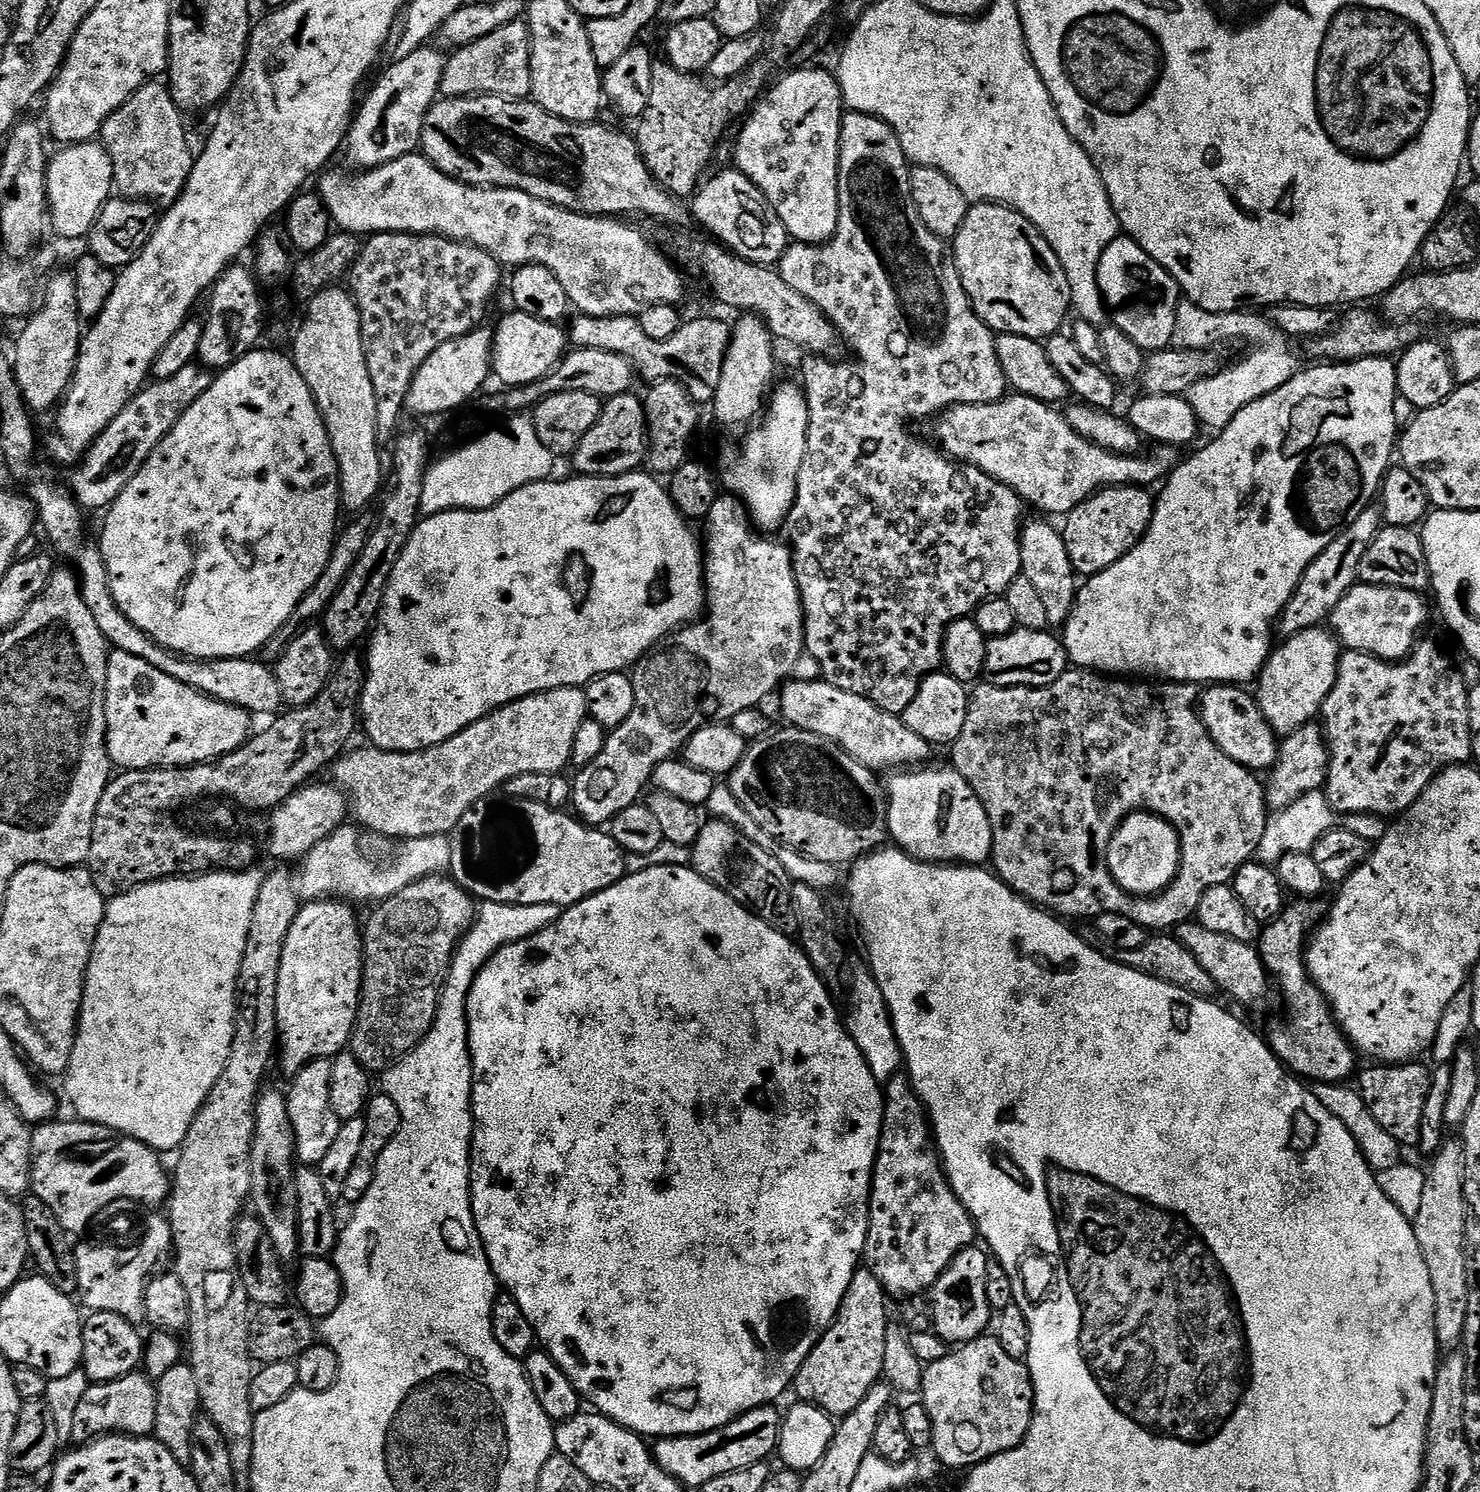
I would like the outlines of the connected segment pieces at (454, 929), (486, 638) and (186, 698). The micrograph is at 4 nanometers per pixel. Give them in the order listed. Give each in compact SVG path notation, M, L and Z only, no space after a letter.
M444 874L426 876L398 890L398 894L387 896L373 908L376 909L368 925L365 923L362 928L364 969L360 979L360 1011L352 1028L350 1050L369 1074L383 1074L397 1060L416 1049L432 1028L436 1007L440 1005L440 993L444 991L444 980L448 977L448 965L452 963L452 953L472 927L478 908L473 897Z
M644 470L627 472L621 476L582 476L577 475L576 480L556 480L549 478L539 480L533 484L522 486L514 490L502 502L498 502L489 508L482 510L466 510L459 508L453 512L439 512L433 516L424 516L420 523L412 529L412 537L406 542L394 570L390 574L388 589L384 592L384 601L380 607L380 615L376 617L376 623L370 632L368 644L368 656L366 655L366 671L364 674L364 689L360 695L360 706L358 709L359 719L362 721L362 732L369 736L371 743L375 747L381 748L384 752L421 752L427 748L438 746L454 734L469 728L474 722L478 722L484 716L496 712L500 708L505 708L508 704L513 704L515 700L521 700L527 696L533 696L539 692L549 692L559 688L578 688L591 683L592 680L611 672L623 672L631 669L644 657L647 652L652 651L665 636L672 635L681 626L687 626L697 619L705 611L706 601L704 598L704 554L702 551L702 540L699 535L692 533L693 525L685 520L684 515L677 510L674 502L668 497L667 487L655 475Z
M115 650L108 653L108 677L106 678L108 757L112 759L113 765L117 769L144 772L147 768L189 768L192 764L206 764L213 760L218 760L221 756L238 750L250 739L250 733L253 731L252 720L253 717L238 706L210 698L190 686L182 686L182 682L174 682L174 678L168 677L167 674L162 674L162 670L154 670L154 666L150 666L150 662L142 662L142 658L134 658L134 654L126 654L125 652L117 652Z

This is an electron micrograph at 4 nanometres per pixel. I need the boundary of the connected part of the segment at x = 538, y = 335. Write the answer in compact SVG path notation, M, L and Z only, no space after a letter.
M509 310L497 324L494 324L492 335L492 370L491 375L496 376L508 388L522 388L525 384L537 384L542 378L546 378L553 372L565 352L570 348L570 336L567 331L560 329L559 323L551 324L542 318L530 318L530 314Z

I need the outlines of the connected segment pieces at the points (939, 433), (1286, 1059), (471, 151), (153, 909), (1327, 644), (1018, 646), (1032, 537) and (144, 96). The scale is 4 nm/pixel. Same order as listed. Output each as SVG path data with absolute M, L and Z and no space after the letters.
M1008 394L1003 400L998 400L994 404L953 404L931 421L932 432L936 435L935 443L944 455L965 464L973 464L978 470L1014 489L1021 500L1029 505L1037 504L1042 511L1049 512L1049 514L1044 513L1049 517L1067 517L1069 512L1089 500L1101 488L1121 488L1124 484L1153 486L1152 484L1157 483L1156 485L1159 485L1176 469L1178 457L1175 447L1153 447L1154 450L1149 456L1144 456L1145 454L1123 456L1078 434L1068 425L1067 415L1063 411L1056 411L1060 410L1044 403L1043 400Z
M1300 898L1292 903L1262 932L1264 964L1274 977L1275 983L1280 983L1285 1002L1292 1007L1292 1024L1284 1024L1273 1030L1270 1047L1281 1064L1305 1081L1312 1080L1308 1082L1316 1084L1348 1082L1351 1081L1348 1079L1351 1078L1352 1071L1353 1076L1357 1071L1358 1053L1351 1040L1345 1036L1344 1029L1337 1024L1331 1004L1320 993L1320 987L1312 981L1306 963L1306 941L1313 929L1321 923L1320 908L1312 898Z
M454 96L451 98L437 99L431 110L426 114L422 126L422 138L420 139L419 151L431 162L435 168L442 170L450 178L460 180L464 184L472 184L476 188L517 188L534 198L538 198L547 204L553 204L556 208L565 208L571 212L583 212L585 216L602 216L605 218L628 218L631 212L637 212L640 216L649 216L652 220L661 220L664 224L677 224L677 229L684 230L689 223L693 223L694 217L689 205L683 199L677 198L666 189L650 174L646 162L640 153L640 147L636 145L635 139L624 132L615 132L607 128L601 122L591 124L572 124L569 120L563 120L552 116L542 106L538 106L535 100L525 98L522 100L507 100L501 96Z
M209 870L203 874L185 874L182 876L173 876L166 880L155 880L149 884L143 884L137 888L132 888L129 892L123 892L120 896L111 897L107 901L104 909L104 921L96 935L94 950L90 954L90 962L87 970L84 971L84 997L80 1003L80 1021L76 1023L76 1037L74 1038L74 1050L70 1054L68 1069L63 1074L62 1083L64 1083L64 1092L68 1095L68 1100L72 1103L72 1108L77 1117L86 1120L90 1124L101 1124L103 1128L109 1128L122 1136L129 1136L146 1146L155 1148L161 1154L167 1154L168 1151L179 1149L184 1143L186 1134L198 1114L198 1110L206 1102L214 1082L222 1074L226 1066L226 1058L230 1058L230 1046L234 1042L234 1026L236 1025L236 983L238 982L238 970L242 970L242 954L246 954L246 934L250 932L250 914L254 912L254 902L258 900L258 890L262 886L265 873L252 872L253 870Z
M1317 626L1300 632L1297 636L1287 637L1285 644L1275 649L1268 661L1264 663L1264 669L1258 677L1260 692L1258 691L1258 703L1262 714L1270 722L1270 726L1278 734L1291 734L1298 729L1313 723L1321 715L1326 698L1334 686L1334 682L1340 673L1342 663L1342 645L1335 635L1327 627Z
M1017 627L1015 631L989 639L984 676L996 688L1045 688L1069 671L1070 661L1063 643L1051 636L1051 631L1035 632Z
M1047 519L1036 520L1033 524L1025 523L1020 534L1020 553L1022 554L1022 562L1020 563L1020 571L1026 578L1030 578L1030 582L1034 582L1034 587L1038 589L1038 595L1042 597L1042 603L1046 610L1046 618L1049 625L1063 626L1068 623L1068 615L1072 612L1072 608L1076 604L1076 594L1078 591L1078 574L1074 570L1074 566L1070 562L1070 554L1066 554L1066 542L1059 527L1051 528L1047 524Z
M164 82L144 84L106 118L99 139L110 154L114 188L121 197L147 202L171 202L180 197L194 163L194 148L192 152L188 145L183 119Z

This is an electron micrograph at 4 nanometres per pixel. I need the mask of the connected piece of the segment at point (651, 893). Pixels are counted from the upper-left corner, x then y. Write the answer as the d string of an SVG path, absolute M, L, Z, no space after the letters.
M656 864L641 872L625 875L614 886L594 894L577 904L563 909L553 924L535 932L526 940L507 944L488 959L486 966L474 978L466 1002L468 1015L468 1053L472 1059L472 1217L480 1241L488 1255L492 1273L499 1287L522 1306L522 1314L534 1326L539 1347L558 1362L562 1374L570 1378L581 1401L588 1400L599 1415L605 1416L645 1438L665 1436L697 1436L713 1432L755 1408L771 1405L784 1391L793 1387L802 1362L819 1342L824 1331L838 1314L846 1286L861 1267L866 1238L868 1237L868 1197L872 1194L872 1173L876 1171L876 1155L880 1145L880 1131L884 1125L884 1093L881 1081L870 1074L862 1050L849 1034L845 1021L828 993L829 985L814 970L810 958L791 935L779 932L754 913L730 898L718 886L696 873L695 868L680 864Z

